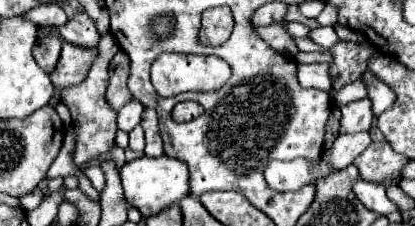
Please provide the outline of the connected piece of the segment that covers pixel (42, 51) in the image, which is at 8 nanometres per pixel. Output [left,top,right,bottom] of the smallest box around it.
[32,35,64,73]

